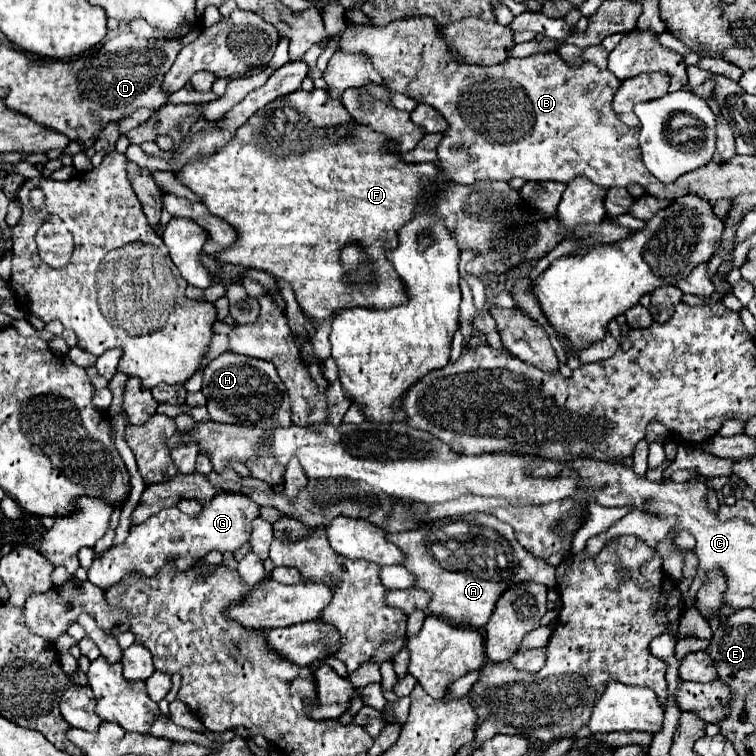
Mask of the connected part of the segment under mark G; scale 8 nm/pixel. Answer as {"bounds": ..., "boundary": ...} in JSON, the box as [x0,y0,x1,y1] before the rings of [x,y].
{"bounds":[88,492,258,590],"boundary":[[[216,492],[208,504],[202,506],[198,516],[182,514],[178,508],[162,508],[158,514],[150,516],[144,524],[132,526],[126,540],[118,545],[108,548],[104,554],[94,558],[88,580],[106,590],[118,584],[132,572],[140,572],[142,576],[156,576],[158,570],[172,562],[178,572],[186,572],[188,568],[196,566],[210,550],[218,552],[234,552],[250,536],[250,520],[258,516],[258,506],[250,496],[242,496],[238,492]]]}

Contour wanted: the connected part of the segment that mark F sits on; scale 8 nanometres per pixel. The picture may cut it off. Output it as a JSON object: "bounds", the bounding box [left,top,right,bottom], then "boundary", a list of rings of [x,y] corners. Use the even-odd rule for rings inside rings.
{"bounds":[176,90,438,338],"boundary":[[[298,90],[298,92],[292,92],[284,98],[278,98],[270,104],[266,104],[264,108],[260,108],[254,116],[250,116],[246,120],[246,124],[242,124],[236,134],[232,136],[232,140],[222,146],[220,150],[216,150],[214,154],[200,154],[200,156],[194,156],[184,168],[180,168],[176,172],[176,180],[182,182],[186,188],[190,188],[198,198],[200,202],[218,218],[222,218],[224,222],[228,222],[234,230],[236,230],[236,244],[224,248],[218,252],[218,260],[220,262],[226,262],[226,264],[240,264],[240,266],[252,266],[252,268],[260,268],[260,270],[266,270],[268,274],[272,274],[274,278],[284,278],[292,284],[294,288],[294,294],[296,294],[296,301],[301,308],[301,315],[297,315],[296,320],[289,323],[290,328],[295,334],[302,336],[303,338],[311,338],[315,332],[315,326],[313,324],[314,319],[325,319],[326,316],[330,316],[330,312],[336,312],[338,308],[342,306],[370,306],[370,308],[390,308],[390,306],[398,306],[398,304],[404,304],[406,302],[406,292],[402,288],[402,282],[398,280],[394,268],[390,268],[390,264],[386,262],[384,258],[384,250],[386,248],[392,248],[396,242],[396,232],[400,228],[400,224],[406,224],[406,220],[410,220],[412,212],[416,210],[416,200],[418,196],[422,194],[422,188],[420,188],[420,182],[422,180],[432,180],[434,174],[438,172],[438,166],[432,164],[432,162],[424,162],[424,164],[406,164],[398,158],[398,154],[390,152],[384,148],[384,142],[386,142],[386,136],[382,134],[376,134],[374,130],[366,128],[366,126],[360,126],[358,122],[354,122],[350,118],[350,114],[346,112],[346,108],[342,106],[342,102],[338,98],[328,98],[328,92],[326,90],[312,90],[312,92],[304,92],[304,90]],[[348,242],[360,242],[362,246],[368,248],[368,254],[370,258],[374,260],[374,268],[378,272],[378,282],[374,286],[354,286],[354,284],[346,284],[342,280],[342,268],[340,268],[340,262],[338,262],[338,250],[348,244]]]}

